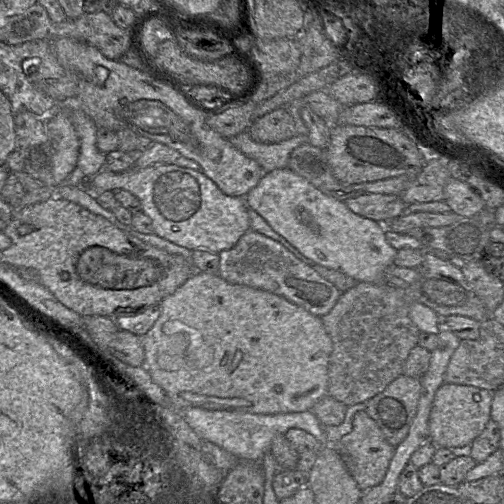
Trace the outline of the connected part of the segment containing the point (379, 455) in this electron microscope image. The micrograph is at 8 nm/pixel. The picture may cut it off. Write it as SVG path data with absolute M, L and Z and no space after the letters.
M365 411L355 414L352 431L332 446L335 447L343 459L349 473L355 479L362 492L366 492L383 481L395 450L395 447L386 441L376 422Z

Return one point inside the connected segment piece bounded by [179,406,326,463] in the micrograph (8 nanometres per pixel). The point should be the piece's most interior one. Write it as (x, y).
(248, 436)

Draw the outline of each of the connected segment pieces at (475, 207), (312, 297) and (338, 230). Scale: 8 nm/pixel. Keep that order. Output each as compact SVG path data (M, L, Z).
M456 179L447 182L444 188L444 201L452 212L461 217L473 217L486 208L477 191L467 183Z
M252 229L245 232L231 249L221 251L218 255L218 274L227 282L282 296L315 316L322 317L329 313L341 296L331 282L300 261L282 244Z
M287 167L264 173L244 201L302 255L357 282L383 283L385 270L394 264L398 250L386 241L383 223L353 213L345 202L324 194Z

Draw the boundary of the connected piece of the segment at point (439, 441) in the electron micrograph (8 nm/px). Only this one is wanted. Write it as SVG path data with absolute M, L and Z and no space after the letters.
M444 383L436 391L432 403L428 440L437 447L457 448L470 445L491 420L493 392L470 385Z

